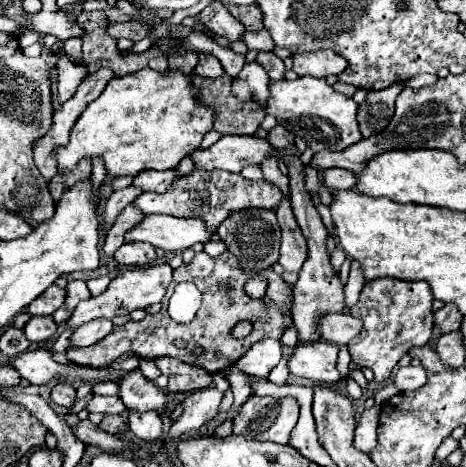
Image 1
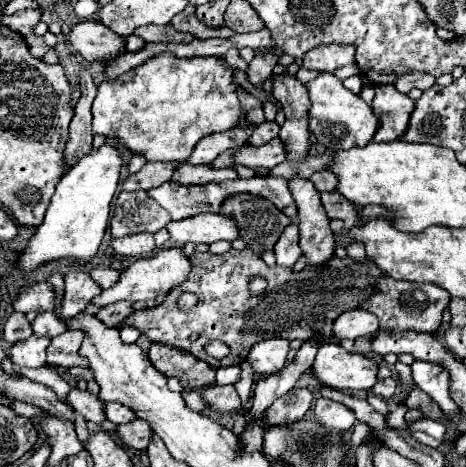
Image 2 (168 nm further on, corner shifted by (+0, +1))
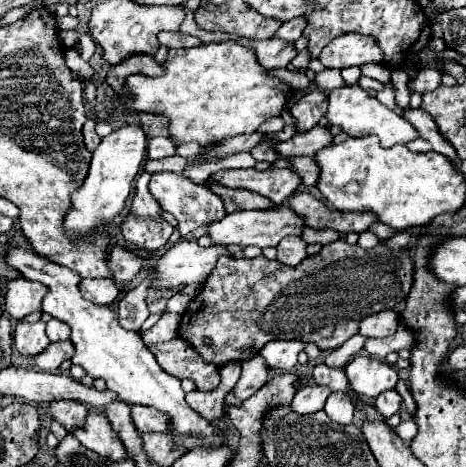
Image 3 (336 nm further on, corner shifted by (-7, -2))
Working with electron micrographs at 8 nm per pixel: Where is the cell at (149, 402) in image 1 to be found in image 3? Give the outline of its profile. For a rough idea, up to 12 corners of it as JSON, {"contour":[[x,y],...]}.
{"contour":[[11,249],[7,265],[49,291],[71,327],[73,365],[121,401],[169,415],[181,447],[223,445],[139,333],[89,303],[79,273]]}

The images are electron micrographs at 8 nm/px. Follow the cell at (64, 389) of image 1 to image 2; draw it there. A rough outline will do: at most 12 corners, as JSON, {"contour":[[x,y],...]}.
{"contour":[[72,388],[66,396],[88,422],[104,420],[104,402],[88,390]]}

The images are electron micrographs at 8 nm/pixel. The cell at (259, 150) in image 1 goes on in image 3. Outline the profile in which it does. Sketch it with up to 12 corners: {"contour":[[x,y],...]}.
{"contour":[[315,125],[277,145],[281,157],[315,155],[333,143],[329,127]]}

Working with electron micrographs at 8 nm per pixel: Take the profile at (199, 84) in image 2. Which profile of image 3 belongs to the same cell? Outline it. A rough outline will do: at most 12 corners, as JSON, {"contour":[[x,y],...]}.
{"contour":[[233,39],[131,75],[133,113],[175,145],[255,133],[293,87]]}

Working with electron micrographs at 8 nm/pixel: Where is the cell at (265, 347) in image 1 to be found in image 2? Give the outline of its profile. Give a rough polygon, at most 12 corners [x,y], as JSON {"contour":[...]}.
{"contour":[[288,340],[254,344],[246,360],[256,374],[284,368]]}

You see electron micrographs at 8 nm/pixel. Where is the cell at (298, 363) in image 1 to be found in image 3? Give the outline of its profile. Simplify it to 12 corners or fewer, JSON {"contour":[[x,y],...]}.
{"contour":[[369,357],[343,369],[359,395],[375,399],[395,389],[397,369]]}

